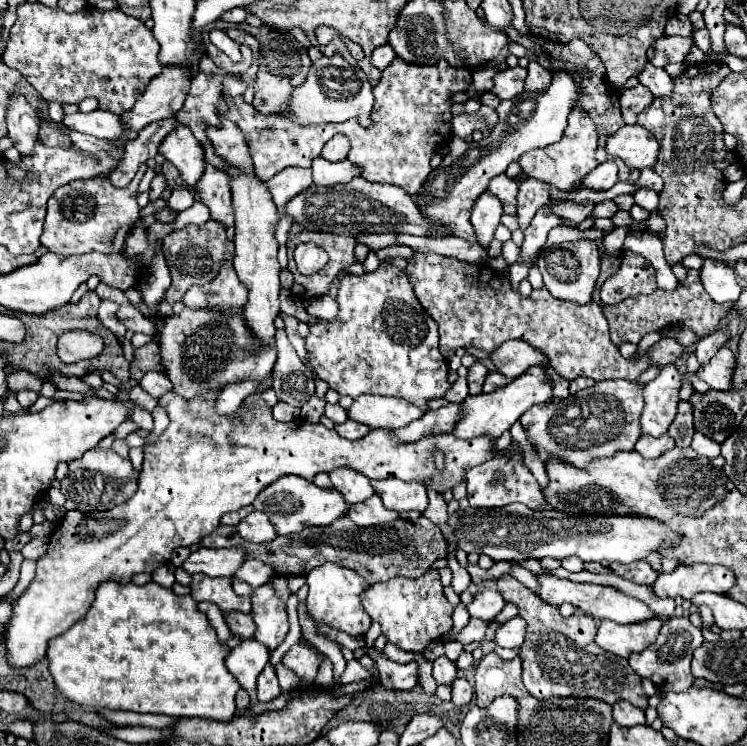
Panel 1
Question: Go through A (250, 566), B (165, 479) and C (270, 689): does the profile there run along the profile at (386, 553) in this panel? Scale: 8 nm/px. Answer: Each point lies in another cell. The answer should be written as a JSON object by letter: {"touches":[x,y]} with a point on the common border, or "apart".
{"A":{"touches":[265,563]},"B":{"touches":[208,535]},"C":"apart"}

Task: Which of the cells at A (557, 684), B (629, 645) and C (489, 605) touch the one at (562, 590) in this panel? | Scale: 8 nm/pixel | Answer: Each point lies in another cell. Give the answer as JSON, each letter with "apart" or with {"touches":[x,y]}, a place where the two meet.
{"A":{"touches":[546,601]},"B":{"touches":[625,623]},"C":"apart"}

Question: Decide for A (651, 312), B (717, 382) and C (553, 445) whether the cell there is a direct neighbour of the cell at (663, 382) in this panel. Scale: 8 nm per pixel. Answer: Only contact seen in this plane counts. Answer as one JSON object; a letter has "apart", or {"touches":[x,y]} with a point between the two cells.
{"A":"apart","B":"apart","C":{"touches":[642,409]}}

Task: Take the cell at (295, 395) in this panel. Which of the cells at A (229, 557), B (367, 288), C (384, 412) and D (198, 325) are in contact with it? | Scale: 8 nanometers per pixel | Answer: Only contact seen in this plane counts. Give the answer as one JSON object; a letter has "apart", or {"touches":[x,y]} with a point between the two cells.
{"A":"apart","B":{"touches":[311,369]},"C":"apart","D":{"touches":[275,359]}}

